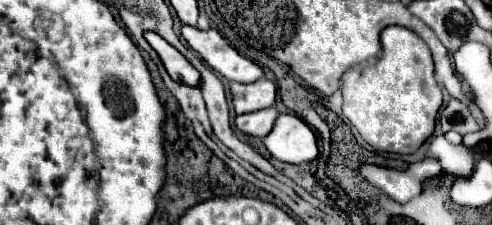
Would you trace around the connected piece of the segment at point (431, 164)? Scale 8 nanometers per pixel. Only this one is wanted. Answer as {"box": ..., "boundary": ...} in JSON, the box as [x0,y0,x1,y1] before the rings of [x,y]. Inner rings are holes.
{"box":[361,157,441,203],"boundary":[[[425,157],[417,163],[411,163],[407,171],[397,171],[377,165],[361,165],[361,175],[397,203],[407,203],[409,199],[417,197],[421,193],[421,183],[439,173],[441,173],[441,163],[433,157]]]}

